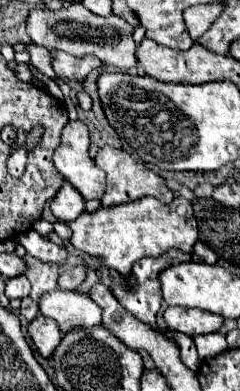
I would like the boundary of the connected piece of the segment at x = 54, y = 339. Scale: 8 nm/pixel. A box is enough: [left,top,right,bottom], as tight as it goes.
[29,316,63,358]

